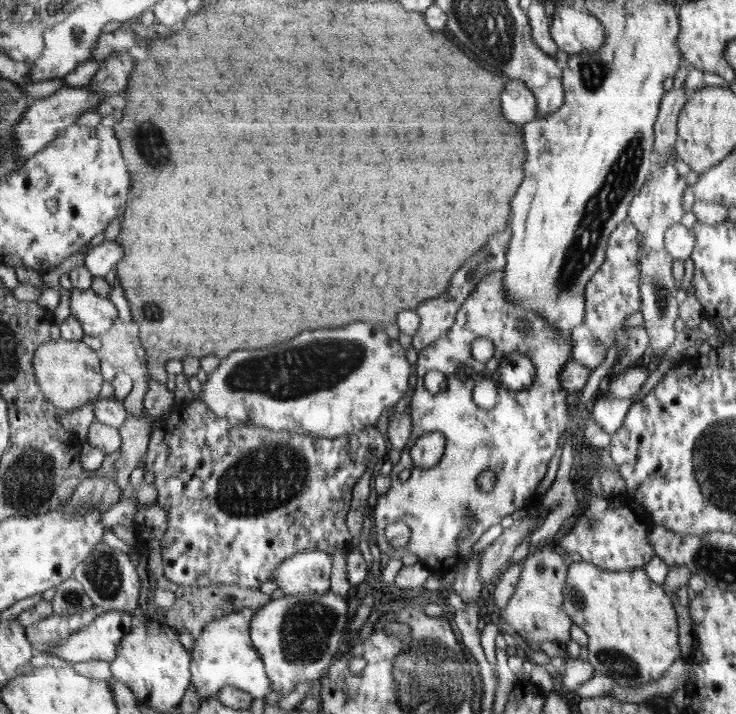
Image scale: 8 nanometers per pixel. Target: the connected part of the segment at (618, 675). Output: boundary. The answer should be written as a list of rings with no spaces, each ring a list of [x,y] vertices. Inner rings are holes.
[[[585,560],[573,562],[570,565],[564,597],[565,608],[574,624],[589,636],[588,662],[593,664],[598,674],[617,682],[623,678],[631,678],[637,686],[645,685],[664,676],[663,672],[679,656],[676,610],[671,606],[672,600],[661,590],[661,585],[655,584],[644,568],[613,572]]]

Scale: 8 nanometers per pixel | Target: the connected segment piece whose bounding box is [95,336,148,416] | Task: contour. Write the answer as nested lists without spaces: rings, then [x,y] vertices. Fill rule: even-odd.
[[[99,337],[100,348],[96,349],[101,360],[103,380],[109,382],[115,390],[115,378],[119,374],[129,374],[133,380],[133,390],[129,399],[130,408],[126,412],[133,416],[141,416],[143,399],[148,391],[145,369],[136,356],[134,337]],[[105,363],[108,363],[108,366]]]

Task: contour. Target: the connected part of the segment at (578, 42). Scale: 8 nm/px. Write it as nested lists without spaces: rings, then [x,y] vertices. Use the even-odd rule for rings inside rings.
[[[572,7],[556,8],[552,37],[571,55],[597,53],[606,41],[606,26],[599,17]]]

